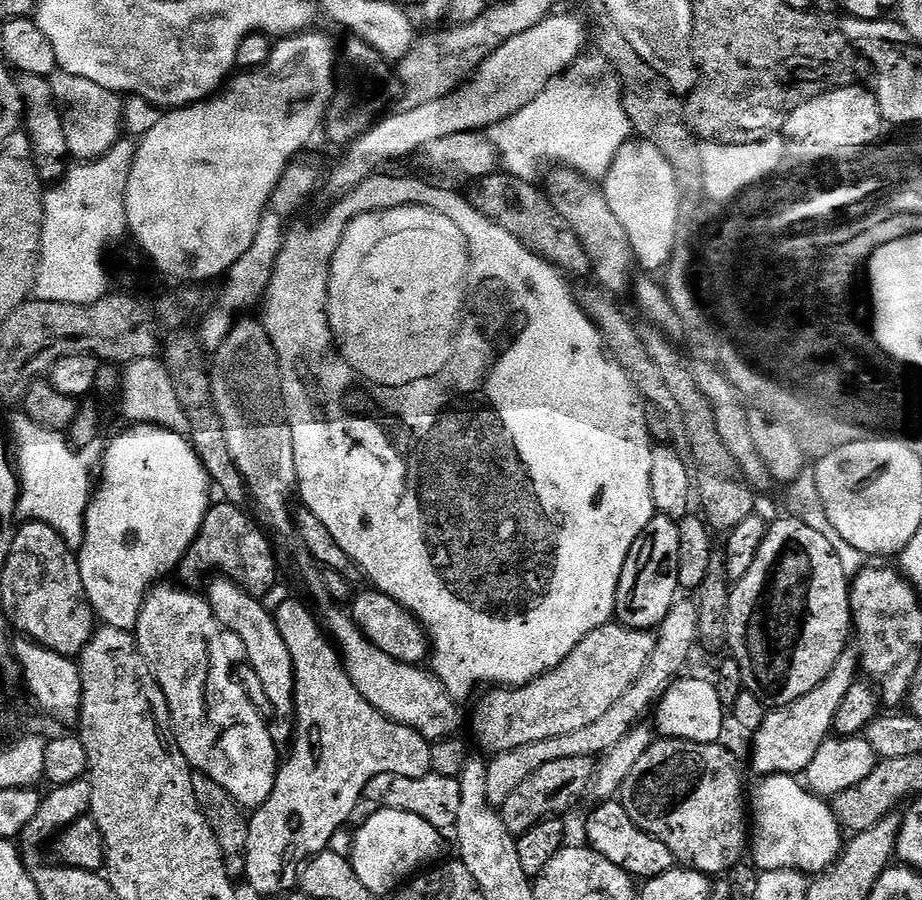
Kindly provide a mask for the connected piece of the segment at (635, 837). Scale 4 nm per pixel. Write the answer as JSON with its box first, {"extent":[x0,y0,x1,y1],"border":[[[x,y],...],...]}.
{"extent":[584,799,677,882],"border":[[[619,799],[606,800],[595,806],[597,808],[589,814],[588,821],[584,824],[584,832],[588,835],[586,844],[598,854],[602,854],[606,862],[614,862],[614,866],[618,866],[633,878],[641,876],[641,881],[644,882],[677,867],[674,854],[670,854],[670,846],[666,846],[666,842],[658,842],[658,838],[646,834],[646,830],[639,828],[630,818],[630,814],[626,814]]]}

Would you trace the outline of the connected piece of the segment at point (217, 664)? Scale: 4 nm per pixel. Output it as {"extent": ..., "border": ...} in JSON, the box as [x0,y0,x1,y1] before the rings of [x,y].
{"extent":[134,582,278,809],"border":[[[172,582],[157,583],[144,599],[134,635],[146,662],[152,665],[152,672],[166,698],[172,733],[192,769],[214,778],[214,782],[218,782],[218,786],[222,786],[222,790],[226,790],[226,794],[230,794],[230,798],[234,798],[241,808],[258,809],[266,798],[270,798],[270,790],[274,790],[278,745],[270,734],[265,713],[263,716],[256,709],[247,690],[236,681],[236,663],[245,659],[242,638],[218,622],[214,610],[201,593],[199,596],[192,592],[196,590],[191,587],[168,583]]]}

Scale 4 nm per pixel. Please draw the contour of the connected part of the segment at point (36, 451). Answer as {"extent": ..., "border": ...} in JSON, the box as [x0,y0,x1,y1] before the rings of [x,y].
{"extent":[10,414,94,550],"border":[[[17,414],[12,420],[12,436],[10,444],[14,449],[14,463],[20,477],[20,498],[18,512],[25,521],[43,520],[66,541],[74,550],[78,550],[84,541],[84,519],[88,509],[89,499],[94,491],[94,476],[92,468],[83,451],[72,447],[67,435],[55,432],[49,428],[38,426],[23,414]]]}

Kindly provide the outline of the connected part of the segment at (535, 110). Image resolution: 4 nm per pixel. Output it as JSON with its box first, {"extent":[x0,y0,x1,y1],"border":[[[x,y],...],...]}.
{"extent":[490,54,634,182],"border":[[[599,54],[581,55],[580,59],[530,102],[530,106],[522,106],[516,114],[498,122],[490,129],[490,139],[500,154],[503,171],[524,176],[536,172],[543,164],[547,166],[563,166],[573,168],[593,182],[603,181],[607,176],[614,158],[622,150],[624,144],[633,139],[634,133],[630,126],[630,118],[626,118],[624,99],[620,93],[620,80],[616,72]]]}

